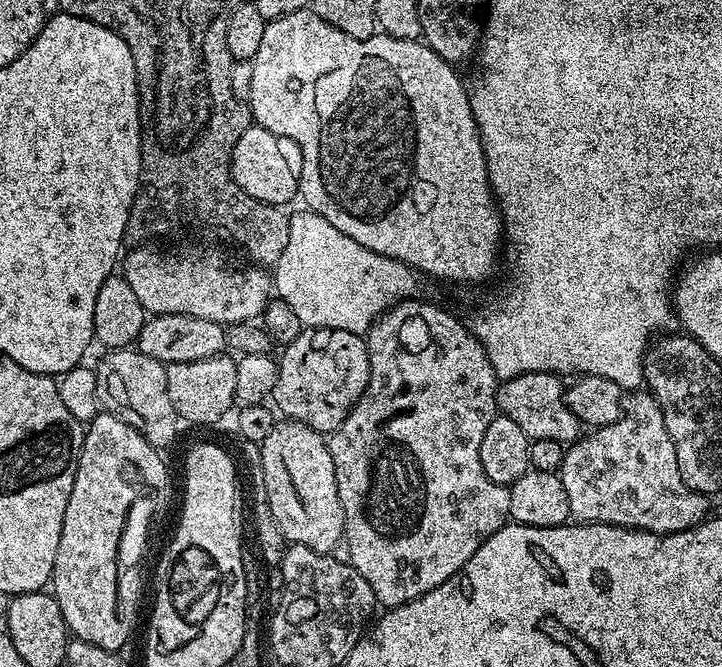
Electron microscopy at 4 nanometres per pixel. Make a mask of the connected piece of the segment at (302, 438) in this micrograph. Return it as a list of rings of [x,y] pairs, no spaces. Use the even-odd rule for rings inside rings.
[[[284,418],[276,423],[274,430],[270,430],[270,435],[259,445],[259,449],[270,510],[285,541],[289,545],[301,544],[315,552],[331,553],[334,542],[344,539],[344,511],[338,498],[336,467],[328,449],[328,440],[310,426]]]

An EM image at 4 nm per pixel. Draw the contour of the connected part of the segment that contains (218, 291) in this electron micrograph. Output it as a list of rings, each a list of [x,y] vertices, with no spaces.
[[[136,246],[132,253],[122,260],[122,275],[134,290],[138,302],[153,316],[162,314],[186,314],[194,318],[210,318],[210,322],[218,322],[225,326],[233,322],[246,323],[263,317],[264,308],[274,292],[274,280],[268,276],[263,267],[251,262],[245,263],[245,268],[231,264],[224,257],[220,248],[188,248],[185,252],[159,252],[156,246]]]

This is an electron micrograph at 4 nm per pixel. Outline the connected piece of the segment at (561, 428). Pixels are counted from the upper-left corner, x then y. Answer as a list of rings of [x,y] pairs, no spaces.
[[[527,372],[503,381],[496,393],[499,411],[518,422],[518,426],[522,426],[524,433],[532,440],[550,438],[565,446],[579,440],[582,423],[565,402],[566,384],[560,380],[563,379],[554,372]]]

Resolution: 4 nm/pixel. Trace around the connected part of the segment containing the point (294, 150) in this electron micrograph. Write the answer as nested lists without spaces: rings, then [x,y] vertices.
[[[253,126],[238,138],[232,151],[232,177],[238,186],[250,198],[258,198],[258,202],[266,202],[277,206],[288,206],[292,199],[297,199],[300,191],[300,175],[302,174],[302,150],[298,142],[285,136],[274,134],[270,130]]]

